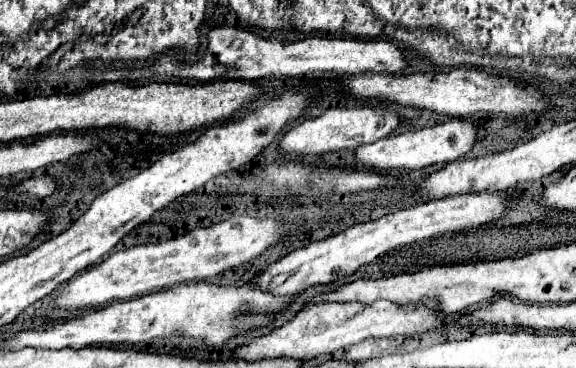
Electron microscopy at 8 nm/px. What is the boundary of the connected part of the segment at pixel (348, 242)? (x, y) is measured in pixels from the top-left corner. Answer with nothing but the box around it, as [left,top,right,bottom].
[246,193,508,295]

